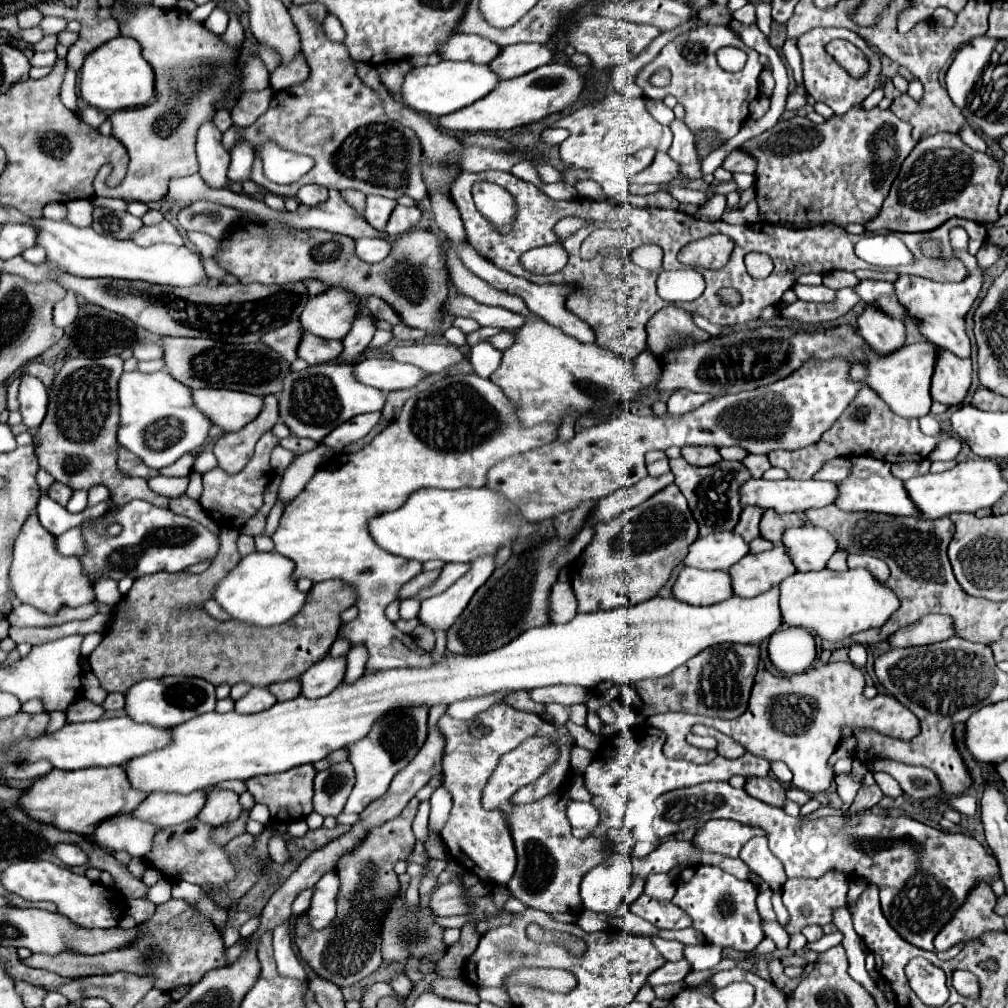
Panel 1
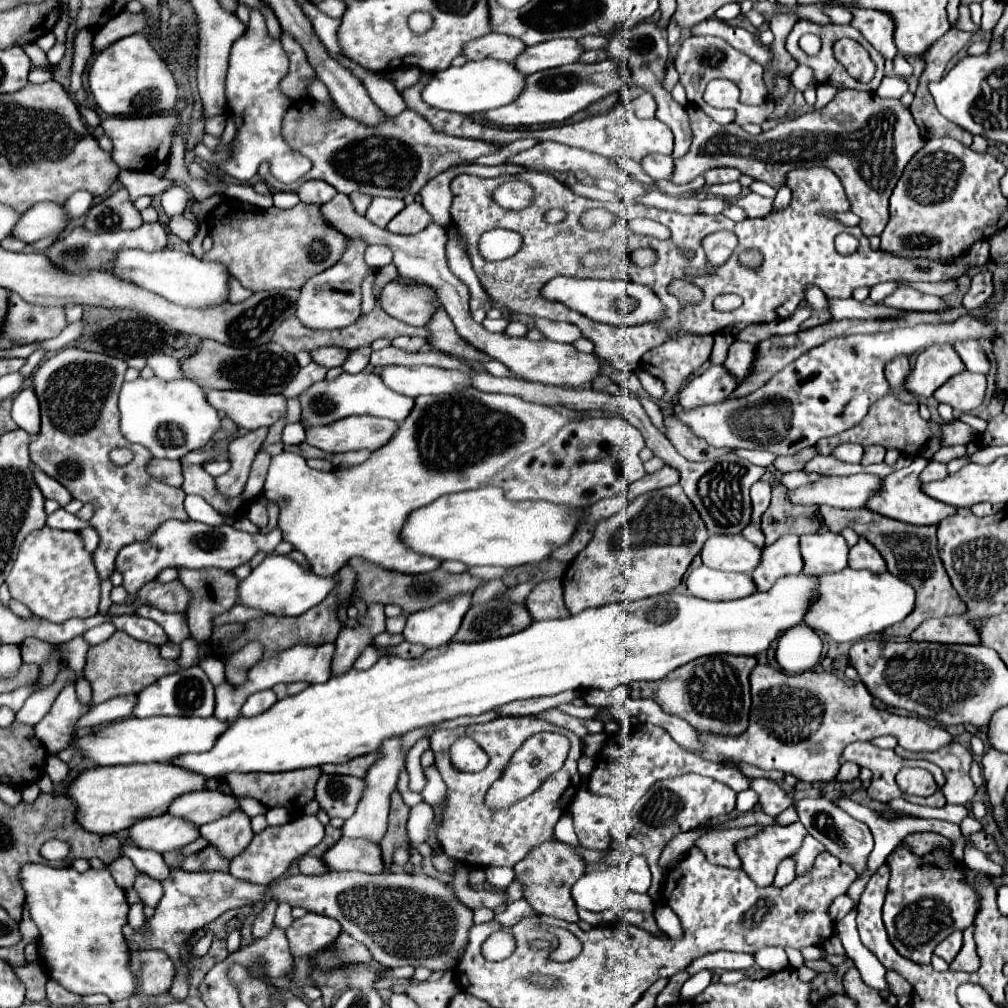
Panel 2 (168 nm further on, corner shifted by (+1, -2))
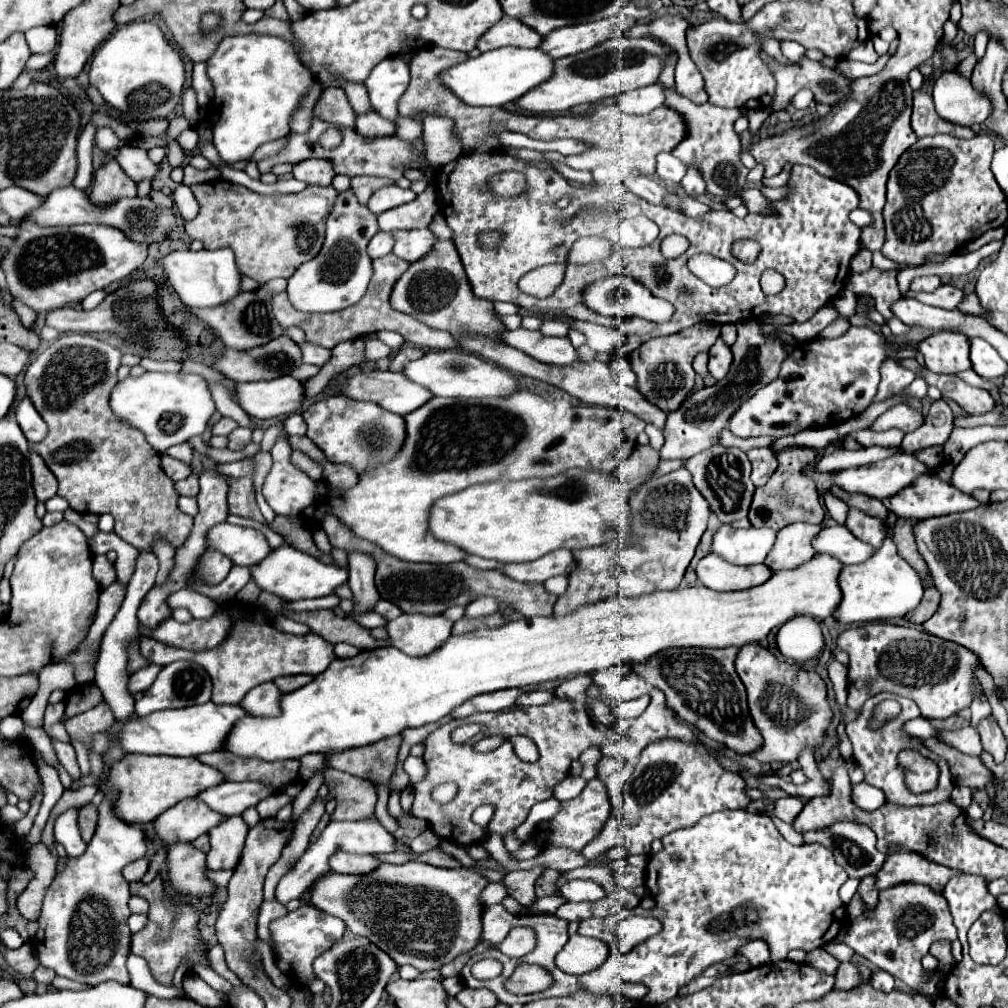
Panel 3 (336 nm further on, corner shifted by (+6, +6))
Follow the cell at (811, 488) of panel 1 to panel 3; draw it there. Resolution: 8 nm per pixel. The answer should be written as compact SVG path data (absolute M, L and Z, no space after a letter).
M898 454L898 456L886 458L886 460L868 464L868 466L848 468L848 470L834 472L834 484L838 484L840 488L844 488L846 492L862 492L862 494L874 496L878 500L884 500L888 496L894 496L896 492L900 492L908 484L912 484L918 476L922 476L922 474L934 474L938 470L940 470L940 466L938 468L930 468L924 462L920 462L914 454Z

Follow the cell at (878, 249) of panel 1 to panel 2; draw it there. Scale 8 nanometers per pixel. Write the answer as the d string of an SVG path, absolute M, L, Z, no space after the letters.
M955 342L953 348L959 354L959 358L963 360L967 370L981 372L981 374L985 374L989 370L989 360L987 360L985 352L981 348L975 348L973 342Z

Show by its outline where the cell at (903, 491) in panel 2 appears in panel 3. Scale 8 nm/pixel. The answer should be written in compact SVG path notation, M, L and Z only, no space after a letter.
M920 476L918 480L914 480L914 484L906 486L902 492L884 500L884 504L898 518L906 518L906 520L922 520L922 518L930 518L930 516L944 516L944 514L964 512L964 510L982 506L972 494L966 494L966 492L958 490L956 486L940 480L938 476Z

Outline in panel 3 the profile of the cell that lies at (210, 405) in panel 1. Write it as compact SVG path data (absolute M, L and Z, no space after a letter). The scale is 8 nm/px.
M290 374L266 382L236 384L236 398L238 404L258 420L294 414L302 410L306 400L304 384Z

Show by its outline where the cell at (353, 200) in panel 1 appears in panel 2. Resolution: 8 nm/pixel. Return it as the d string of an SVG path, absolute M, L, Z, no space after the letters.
M353 192L349 198L351 198L351 202L353 202L353 206L355 206L355 210L357 210L359 214L365 214L367 206L371 204L371 198L369 198L369 196L363 196L363 194L359 194L359 192Z

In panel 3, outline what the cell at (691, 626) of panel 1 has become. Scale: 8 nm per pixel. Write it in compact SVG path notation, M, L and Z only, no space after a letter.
M816 554L810 562L794 570L778 570L760 586L740 592L716 592L706 586L686 586L674 592L652 592L650 596L638 596L638 600L614 596L614 600L602 600L598 604L586 604L570 616L550 618L520 618L500 628L474 630L462 636L450 636L438 652L424 658L410 658L396 648L362 650L354 658L336 658L322 674L318 674L306 688L284 694L280 700L282 716L258 718L246 716L232 728L226 750L240 756L258 756L262 760L288 760L300 758L310 752L324 750L346 750L354 746L366 746L382 738L400 734L404 728L418 728L440 720L450 714L458 704L478 696L482 692L496 692L504 688L524 688L548 680L564 680L578 674L592 674L608 670L618 662L642 662L654 652L666 648L726 648L742 646L746 642L760 642L776 626L786 624L794 616L812 616L824 620L832 616L842 600L838 586L838 574L844 568L840 560L830 554Z

